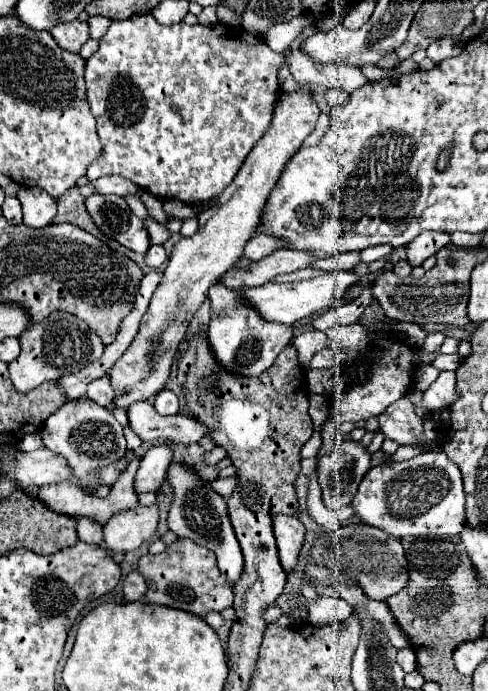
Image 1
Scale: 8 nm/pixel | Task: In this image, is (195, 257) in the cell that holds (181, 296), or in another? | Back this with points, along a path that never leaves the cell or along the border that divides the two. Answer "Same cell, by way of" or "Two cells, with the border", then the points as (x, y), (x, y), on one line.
Same cell, by way of (185, 275)

